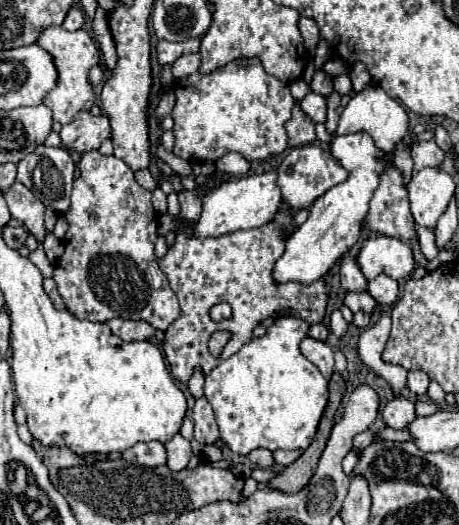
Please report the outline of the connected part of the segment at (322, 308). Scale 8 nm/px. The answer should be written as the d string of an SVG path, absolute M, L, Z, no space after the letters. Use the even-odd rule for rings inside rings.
M279 212L271 222L261 228L237 230L217 238L191 238L187 230L179 230L173 246L159 260L159 268L167 274L171 290L179 298L181 314L179 318L165 330L163 338L163 354L169 362L173 378L179 382L189 382L195 368L201 368L207 376L223 358L239 352L243 344L251 342L253 328L261 324L265 318L299 318L303 322L319 324L325 318L327 302L331 286L319 278L319 282L311 282L311 286L303 286L299 282L275 282L271 278L275 262L283 256L283 242L287 234L295 232L293 214ZM227 302L233 308L233 316L223 322L215 322L209 316L209 310L215 304ZM229 330L233 338L223 348L221 356L213 356L207 350L207 342L213 332Z

